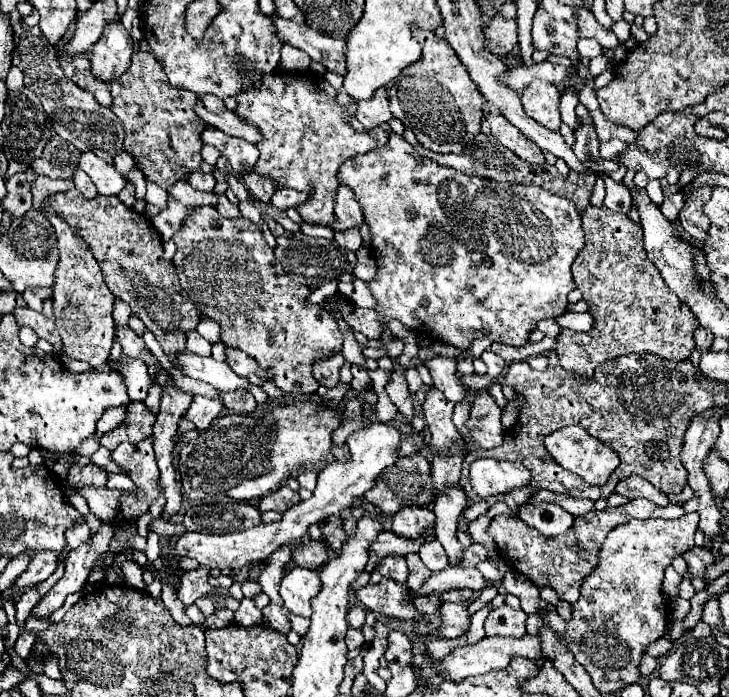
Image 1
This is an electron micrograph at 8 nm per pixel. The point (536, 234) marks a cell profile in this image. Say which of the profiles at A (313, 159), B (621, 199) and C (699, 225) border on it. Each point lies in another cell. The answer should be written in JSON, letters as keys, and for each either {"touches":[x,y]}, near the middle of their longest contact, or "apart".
{"A":{"touches":[358,154]},"B":"apart","C":"apart"}

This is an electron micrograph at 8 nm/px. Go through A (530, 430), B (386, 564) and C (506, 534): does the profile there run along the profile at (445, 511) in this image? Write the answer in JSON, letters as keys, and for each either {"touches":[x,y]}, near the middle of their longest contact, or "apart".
{"A":{"touches":[465,492]},"B":"apart","C":"apart"}

